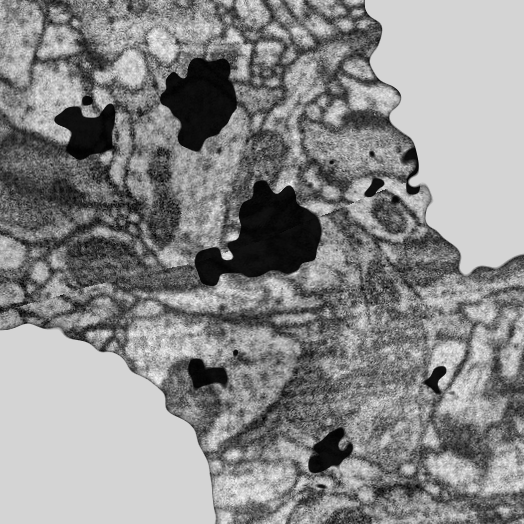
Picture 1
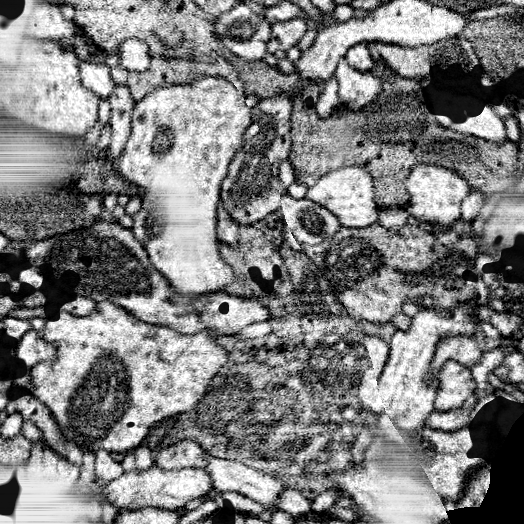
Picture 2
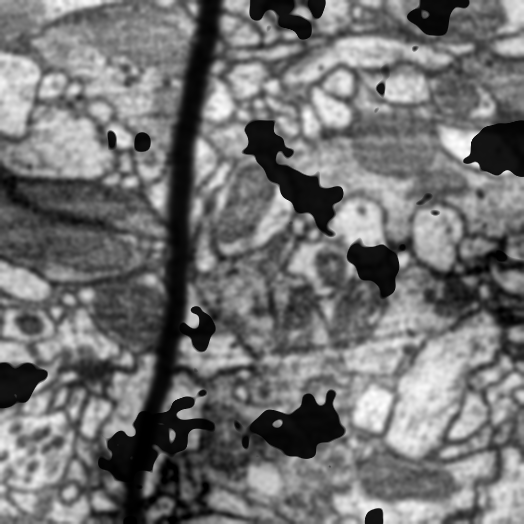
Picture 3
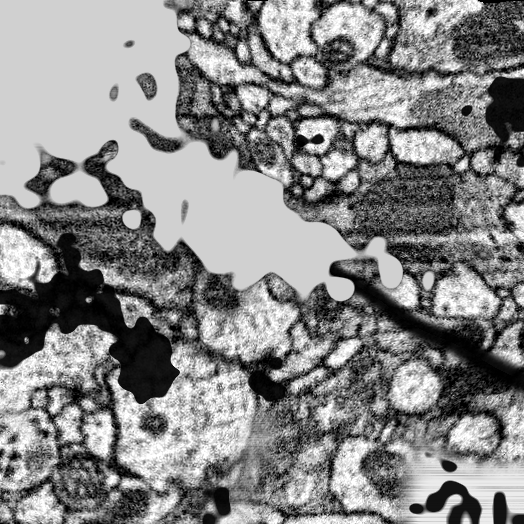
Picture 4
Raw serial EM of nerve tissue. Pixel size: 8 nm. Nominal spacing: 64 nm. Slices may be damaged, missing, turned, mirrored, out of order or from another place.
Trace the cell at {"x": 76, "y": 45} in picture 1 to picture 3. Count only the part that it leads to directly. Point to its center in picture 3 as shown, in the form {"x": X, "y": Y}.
{"x": 51, "y": 91}

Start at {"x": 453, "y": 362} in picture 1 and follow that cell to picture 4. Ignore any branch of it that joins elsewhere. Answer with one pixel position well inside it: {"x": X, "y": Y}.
{"x": 416, "y": 389}

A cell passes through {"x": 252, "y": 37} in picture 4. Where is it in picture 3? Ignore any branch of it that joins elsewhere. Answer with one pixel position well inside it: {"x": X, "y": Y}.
{"x": 239, "y": 34}

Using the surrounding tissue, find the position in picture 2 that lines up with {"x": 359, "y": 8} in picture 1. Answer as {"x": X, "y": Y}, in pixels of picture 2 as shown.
{"x": 365, "y": 0}

